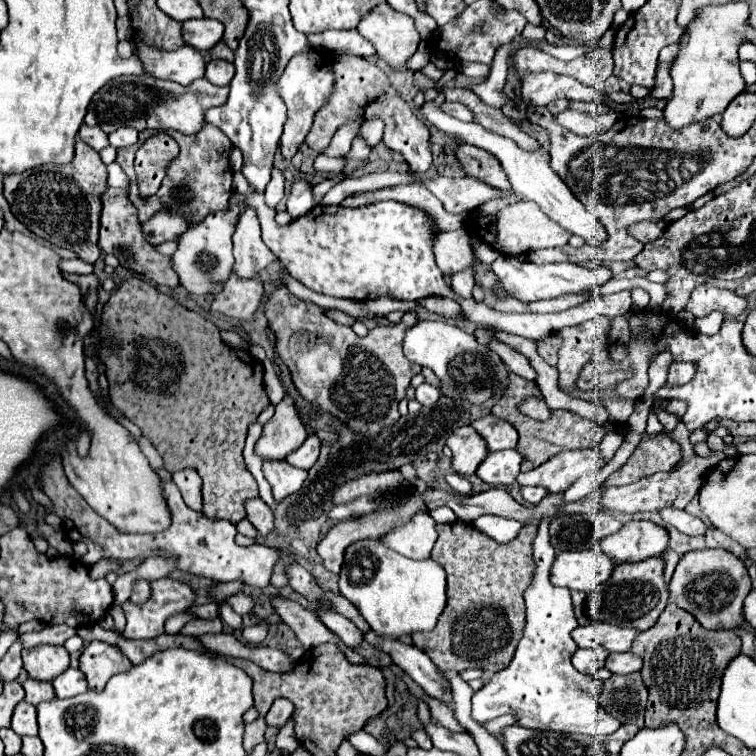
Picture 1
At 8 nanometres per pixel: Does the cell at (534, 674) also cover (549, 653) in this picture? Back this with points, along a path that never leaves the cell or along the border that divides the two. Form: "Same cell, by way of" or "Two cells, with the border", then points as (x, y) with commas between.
Same cell, by way of (549, 669)

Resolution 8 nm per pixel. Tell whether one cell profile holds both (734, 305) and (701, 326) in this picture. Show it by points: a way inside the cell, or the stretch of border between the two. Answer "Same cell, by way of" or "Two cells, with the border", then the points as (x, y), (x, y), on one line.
Two cells, with the border (696, 318), (706, 317), (713, 311), (722, 312), (726, 317)

